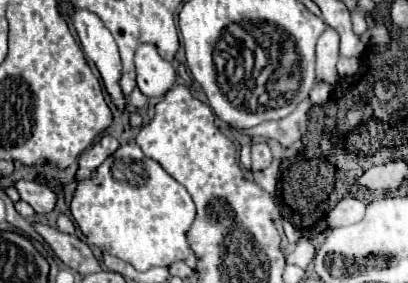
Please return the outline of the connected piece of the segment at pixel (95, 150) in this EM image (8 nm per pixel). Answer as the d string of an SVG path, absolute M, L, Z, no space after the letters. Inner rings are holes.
M104 135L98 143L94 143L90 147L90 151L82 153L78 157L78 171L76 171L76 179L82 181L82 179L92 179L96 175L96 169L98 165L104 163L106 157L110 157L114 151L118 149L118 141L110 135Z

